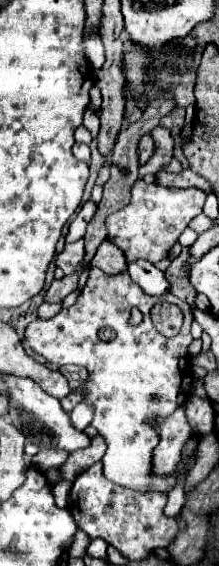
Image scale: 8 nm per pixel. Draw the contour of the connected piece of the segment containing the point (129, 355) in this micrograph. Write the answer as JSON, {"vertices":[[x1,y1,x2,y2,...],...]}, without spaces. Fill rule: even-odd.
{"vertices":[[91,268,89,280,73,306,63,308,57,316,49,318,49,320,35,318,25,330,25,340,31,346,31,350,37,352,39,356,43,356,47,362,79,364,79,366,87,368,89,376,77,390,83,392,83,404,93,406,95,418,93,418,91,426,95,426,99,430,99,434,105,438,105,444,107,444,105,456,101,460,103,472,111,482,115,482,119,486,133,488,133,490,159,490,159,492,169,492,175,486,177,472,173,476,151,476,151,452,157,446,155,420,159,420,159,418,163,420,169,414,173,414,175,408,179,408,185,402,185,398,189,396,191,386,193,386,193,372,189,368,189,356,187,356,187,348,193,342,191,320,193,320,193,314,189,310,189,304,179,300,177,296,171,296,171,294,149,296,131,280,129,272,105,274,99,268],[163,300,175,302,185,316,183,328,175,338,165,338,163,334,159,334,149,316,149,310,157,302,163,302],[131,308,139,308,143,312,143,322,139,326,129,324]]}

